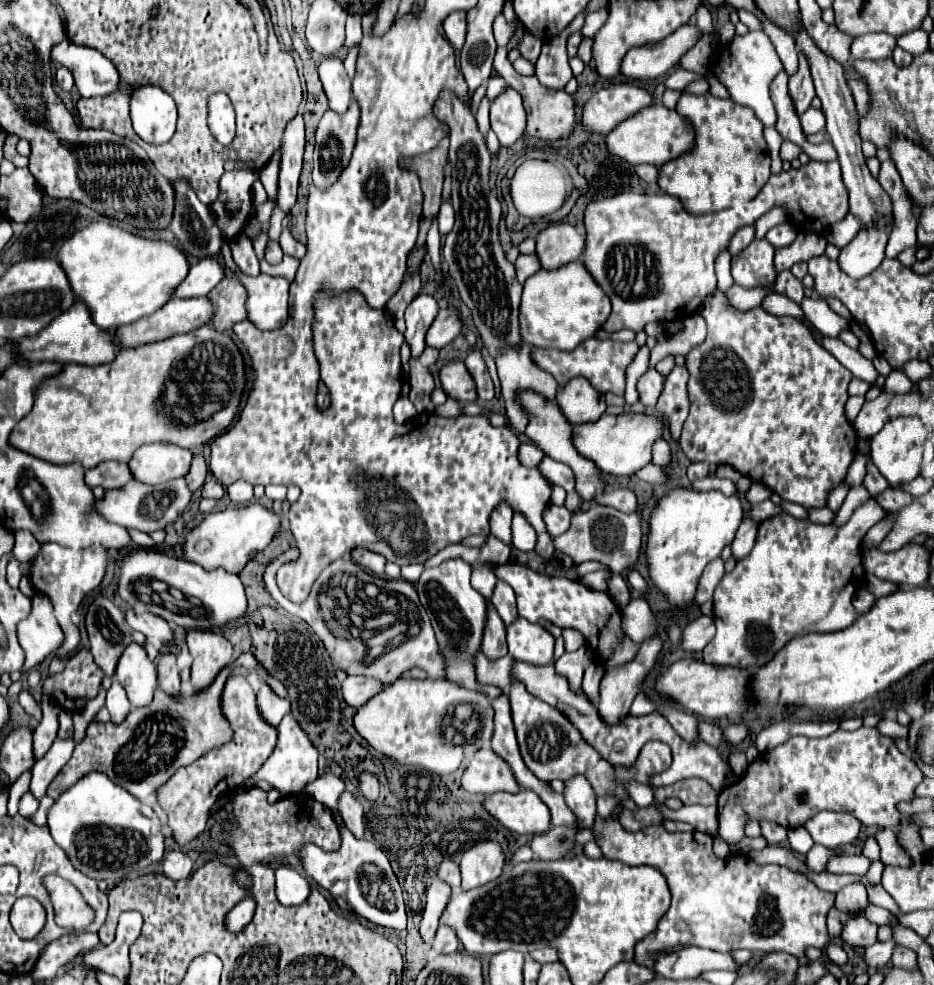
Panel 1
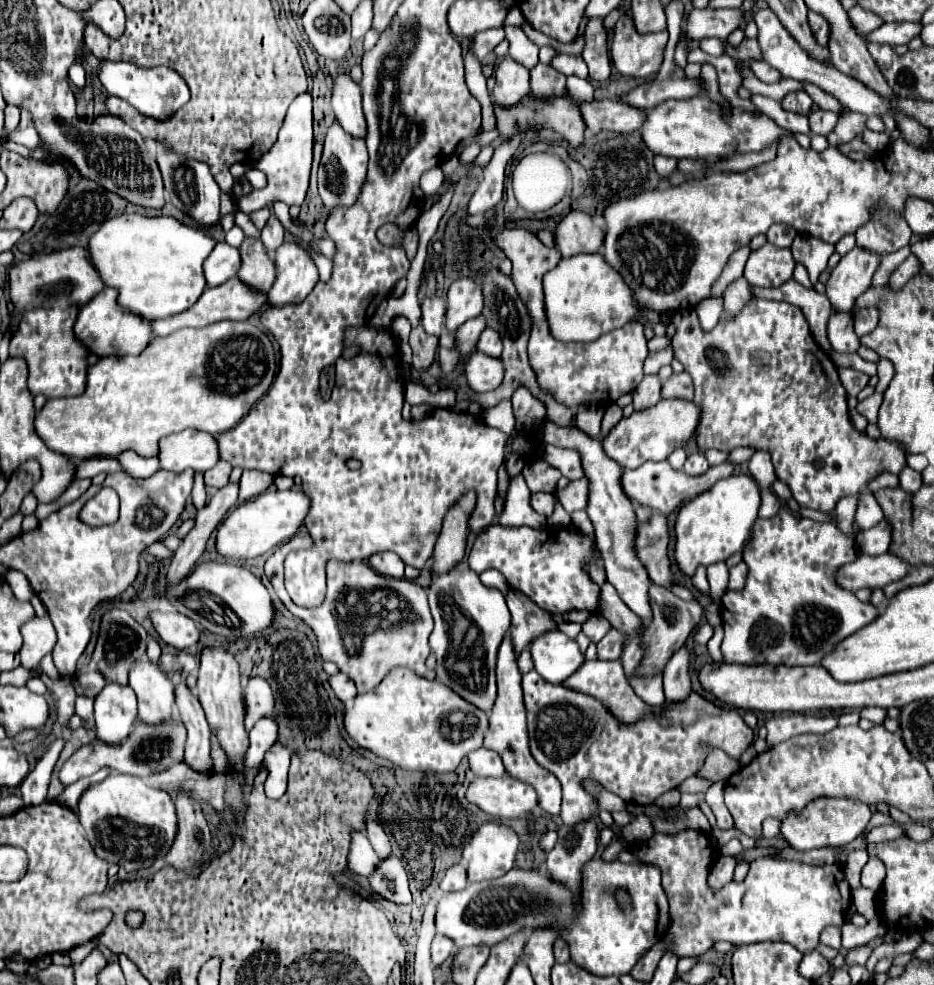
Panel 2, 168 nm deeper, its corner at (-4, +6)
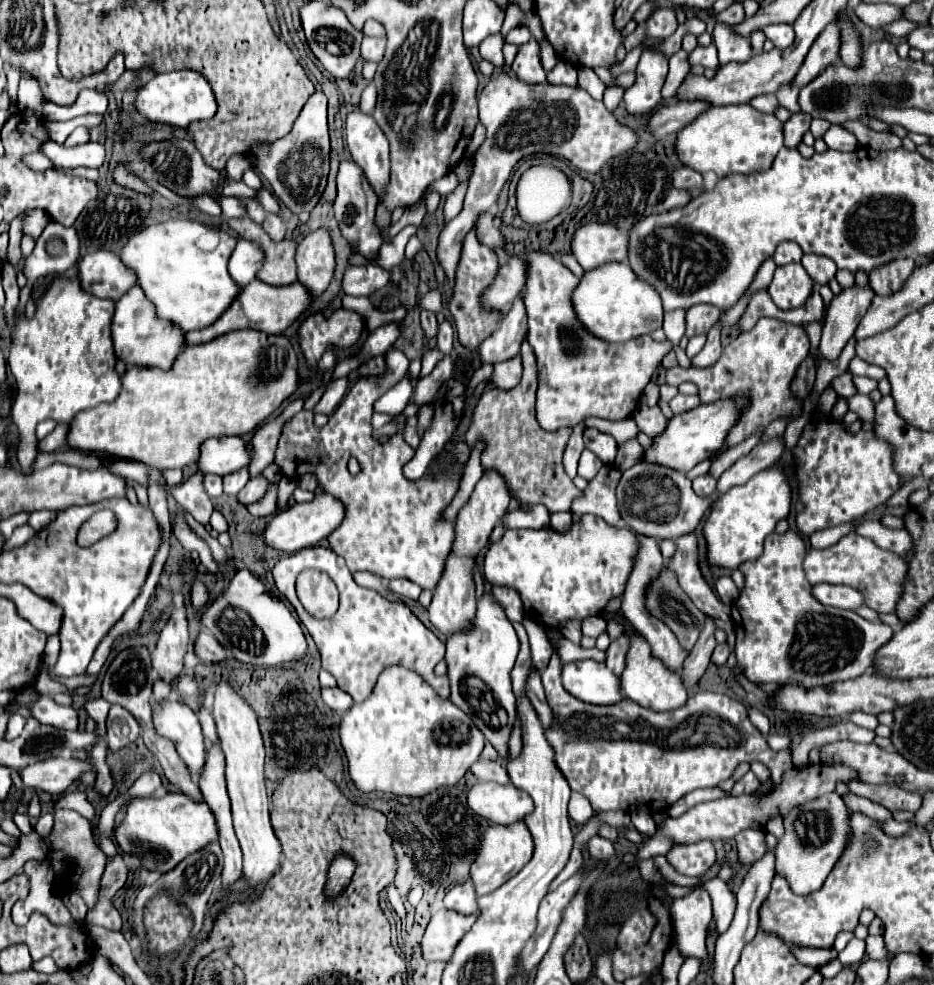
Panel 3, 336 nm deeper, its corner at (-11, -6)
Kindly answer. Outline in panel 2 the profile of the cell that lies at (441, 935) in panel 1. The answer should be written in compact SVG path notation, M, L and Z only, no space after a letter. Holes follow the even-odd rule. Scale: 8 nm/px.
M434 937L432 947L430 947L430 955L432 955L432 965L438 967L442 965L454 951L454 943L448 937Z

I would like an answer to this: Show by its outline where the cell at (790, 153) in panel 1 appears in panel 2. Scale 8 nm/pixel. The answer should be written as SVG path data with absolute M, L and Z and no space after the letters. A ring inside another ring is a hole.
M844 113L834 129L834 135L828 135L828 143L830 145L842 145L852 141L856 135L860 135L866 127L866 117L858 115L858 113Z

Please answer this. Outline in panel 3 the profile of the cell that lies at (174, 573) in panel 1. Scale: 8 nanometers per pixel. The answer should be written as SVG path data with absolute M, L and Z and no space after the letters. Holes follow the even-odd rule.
M239 569L231 583L223 589L221 597L217 597L215 601L209 603L209 607L201 613L201 623L209 629L213 629L217 625L217 619L221 617L221 613L231 607L231 609L241 609L249 615L249 619L253 621L253 625L257 629L261 629L263 633L263 643L259 649L237 649L235 647L235 653L233 657L243 657L241 661L247 661L251 665L257 665L257 667L279 667L291 659L299 659L307 653L307 643L305 643L305 637L303 637L303 631L301 631L301 625L297 623L297 619L291 615L291 611L285 607L285 603L277 597L273 597L269 593L269 589L253 575L249 573L247 569Z

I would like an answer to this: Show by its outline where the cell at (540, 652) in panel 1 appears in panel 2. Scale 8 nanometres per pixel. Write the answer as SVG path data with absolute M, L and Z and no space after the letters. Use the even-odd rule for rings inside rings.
M562 631L544 633L530 645L530 651L534 669L554 685L564 683L586 661L578 643L562 635Z

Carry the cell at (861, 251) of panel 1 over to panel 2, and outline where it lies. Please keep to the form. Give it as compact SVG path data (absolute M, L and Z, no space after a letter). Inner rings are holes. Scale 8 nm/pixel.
M856 247L840 259L826 283L826 297L834 311L850 313L854 309L856 299L870 287L880 259L882 257L874 257L874 253Z

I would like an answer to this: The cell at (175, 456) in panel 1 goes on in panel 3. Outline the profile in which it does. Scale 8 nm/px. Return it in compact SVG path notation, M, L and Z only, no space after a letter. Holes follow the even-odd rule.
M217 437L201 443L197 469L205 475L229 475L251 463L245 451L245 439L241 437Z

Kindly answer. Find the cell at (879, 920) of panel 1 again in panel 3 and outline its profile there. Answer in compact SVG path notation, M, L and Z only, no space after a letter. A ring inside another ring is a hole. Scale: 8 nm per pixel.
M869 935L867 939L867 955L871 959L877 959L877 961L885 961L889 957L887 949L885 949L885 941L881 935Z

